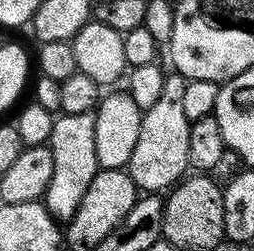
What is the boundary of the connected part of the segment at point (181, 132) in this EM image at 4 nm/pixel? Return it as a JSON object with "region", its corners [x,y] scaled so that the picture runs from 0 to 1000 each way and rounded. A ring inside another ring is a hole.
{"region":[[[693,287],[654,291],[642,367],[622,406],[594,414],[555,458],[547,558],[500,665],[516,717],[531,717],[543,761],[650,765],[732,705],[744,677],[736,586],[752,546],[748,486],[720,434],[720,394],[736,319]]]}

